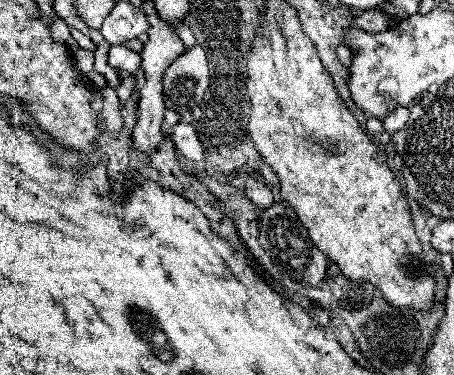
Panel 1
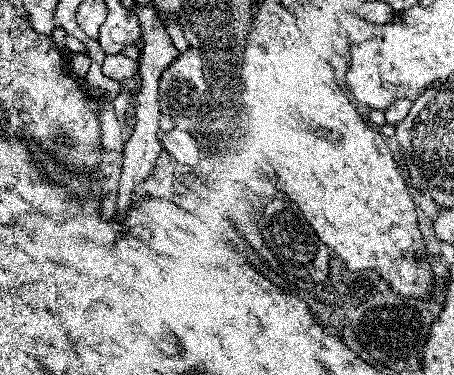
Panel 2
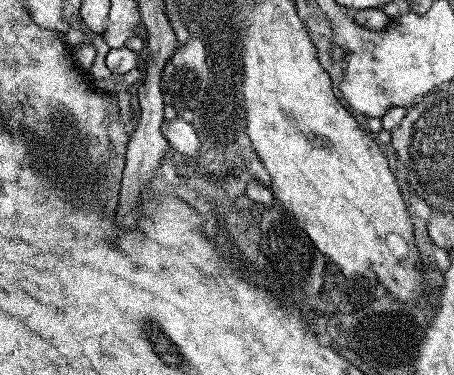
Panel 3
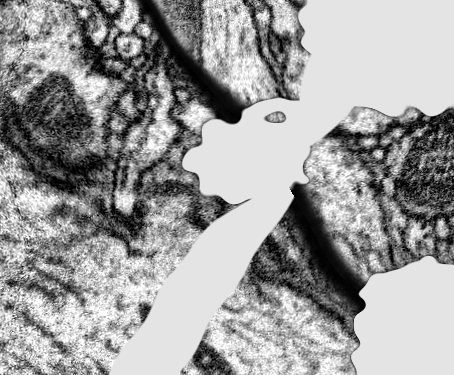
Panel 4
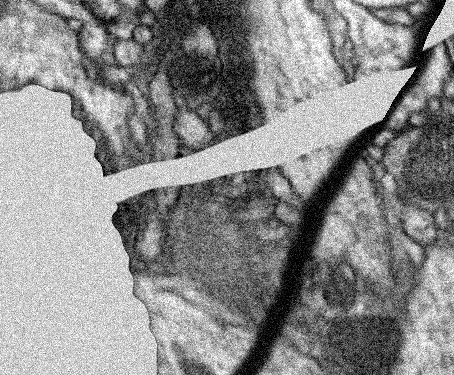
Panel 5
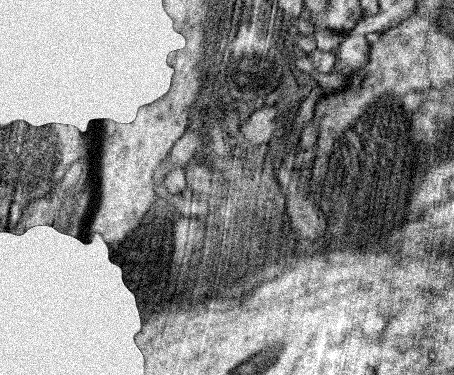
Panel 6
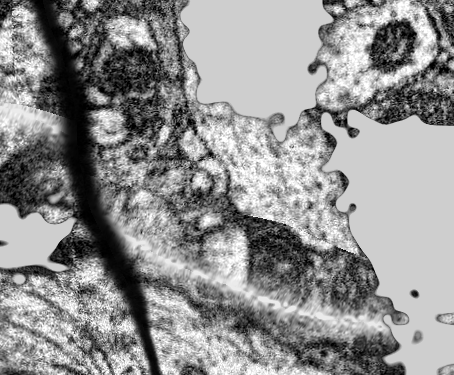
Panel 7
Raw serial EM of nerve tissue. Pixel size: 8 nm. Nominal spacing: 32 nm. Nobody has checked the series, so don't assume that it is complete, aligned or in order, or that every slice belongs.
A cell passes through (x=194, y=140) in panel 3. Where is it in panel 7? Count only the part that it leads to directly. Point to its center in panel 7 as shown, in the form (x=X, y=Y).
(x=107, y=126)

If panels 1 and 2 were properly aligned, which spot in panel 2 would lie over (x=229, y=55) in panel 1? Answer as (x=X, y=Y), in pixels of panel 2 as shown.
(x=225, y=63)

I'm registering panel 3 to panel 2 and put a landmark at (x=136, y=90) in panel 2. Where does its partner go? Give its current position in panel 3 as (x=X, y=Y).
(x=140, y=82)

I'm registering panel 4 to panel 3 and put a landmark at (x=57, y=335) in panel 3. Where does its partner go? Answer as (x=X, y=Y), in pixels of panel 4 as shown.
(x=54, y=323)

